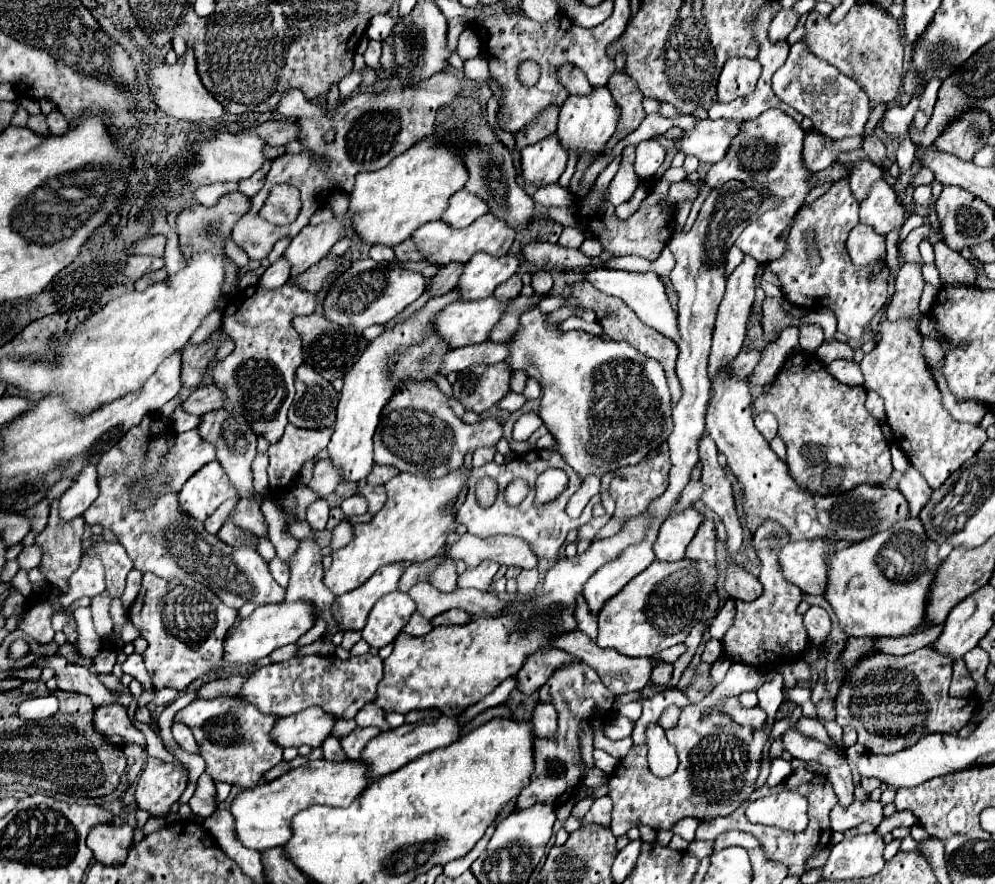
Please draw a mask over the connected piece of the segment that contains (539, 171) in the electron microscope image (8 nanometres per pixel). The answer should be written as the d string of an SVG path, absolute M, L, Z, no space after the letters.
M549 136L533 146L527 146L521 152L523 162L523 182L533 184L537 188L557 184L559 176L565 172L567 154L557 146L557 136Z

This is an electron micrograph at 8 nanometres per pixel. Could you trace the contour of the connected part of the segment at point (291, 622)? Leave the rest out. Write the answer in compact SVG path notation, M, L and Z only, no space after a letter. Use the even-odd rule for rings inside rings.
M281 602L277 606L257 606L251 616L243 618L227 634L223 644L225 660L231 666L253 664L259 658L269 656L275 648L281 648L285 644L295 644L311 626L313 626L313 618L309 618L309 606L305 606L305 602L295 602L295 604Z

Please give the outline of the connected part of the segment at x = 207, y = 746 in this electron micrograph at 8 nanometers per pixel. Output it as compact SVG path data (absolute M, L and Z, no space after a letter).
M215 698L215 700L195 700L175 714L175 722L183 722L191 728L201 746L201 756L207 762L207 774L215 782L227 782L241 788L253 788L257 782L277 766L283 758L283 750L271 742L269 732L275 726L275 718L269 714L259 714L257 708L245 700Z

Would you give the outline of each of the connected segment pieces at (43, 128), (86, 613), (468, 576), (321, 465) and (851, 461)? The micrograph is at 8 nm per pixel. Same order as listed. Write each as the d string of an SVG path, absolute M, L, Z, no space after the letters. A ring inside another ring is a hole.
M39 114L39 116L29 116L27 128L33 130L35 134L39 134L39 136L49 136L49 128L47 128L47 122L45 122L45 116L43 116L43 114Z
M77 608L77 610L73 610L73 616L75 616L79 632L75 647L81 656L94 658L101 651L102 639L93 628L91 610L89 608Z
M485 560L481 562L477 568L467 570L465 574L459 576L457 584L459 588L477 588L477 590L485 590L489 586L489 582L493 580L493 576L497 574L499 564L493 560Z
M321 460L315 464L313 478L307 486L317 494L317 498L325 498L337 488L337 484L339 484L337 470L333 470L333 466L329 466L329 460Z
M801 350L791 354L783 362L775 382L771 384L771 390L763 392L753 402L753 406L757 412L771 412L777 416L779 436L787 446L787 466L791 476L807 490L821 496L829 496L851 490L853 486L859 486L863 482L883 484L893 472L889 444L881 432L881 424L867 412L865 398L867 392L863 386L841 384L837 378L829 374L823 362L815 358L815 354Z

